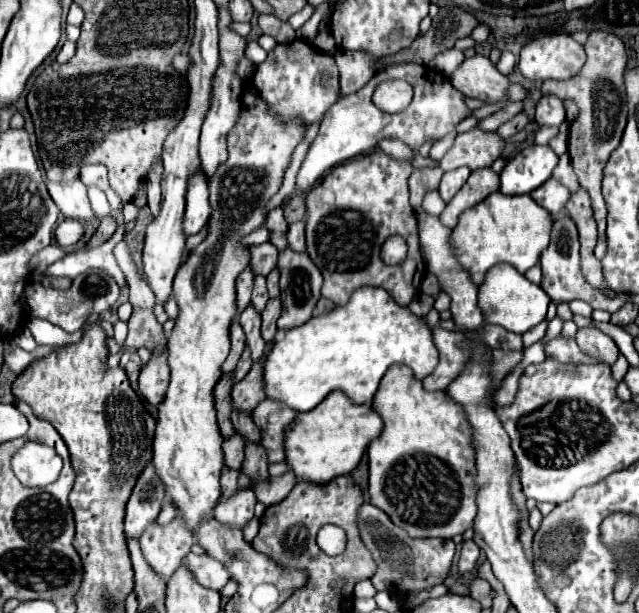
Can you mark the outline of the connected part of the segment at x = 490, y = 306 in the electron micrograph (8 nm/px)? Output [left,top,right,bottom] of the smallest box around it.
[480,264,550,334]

